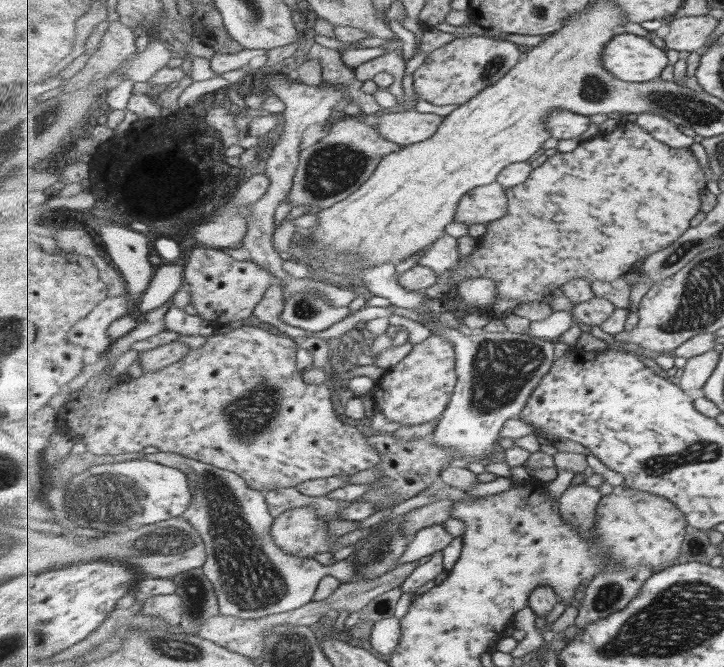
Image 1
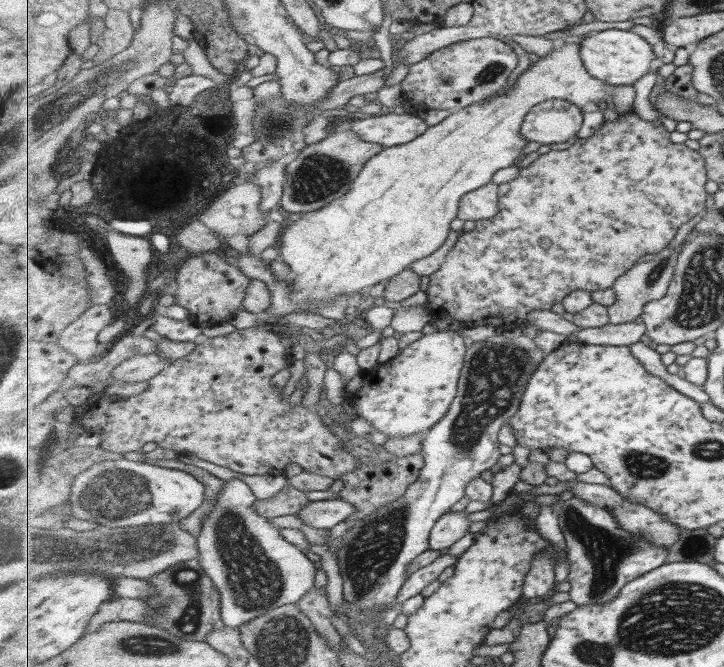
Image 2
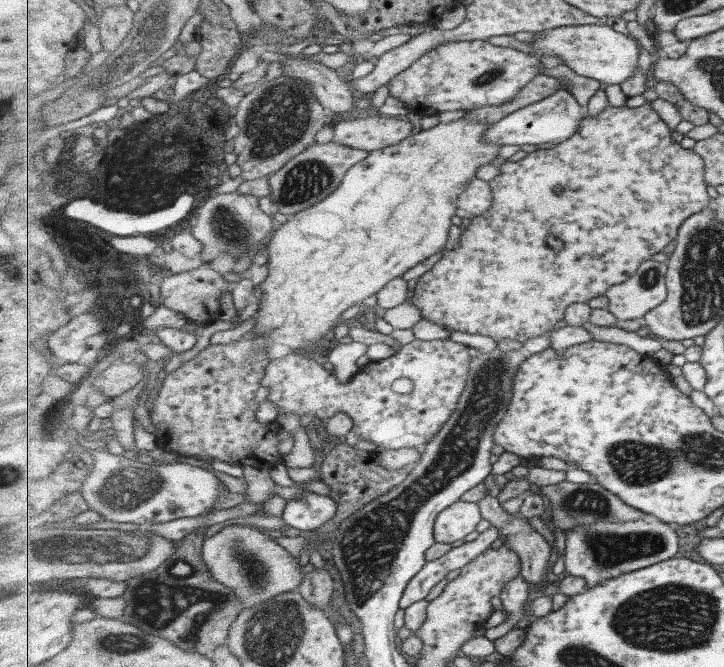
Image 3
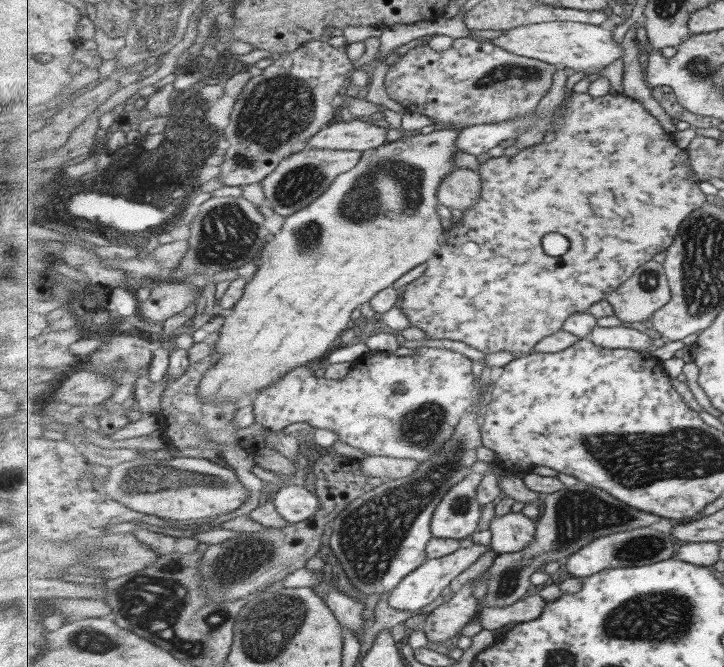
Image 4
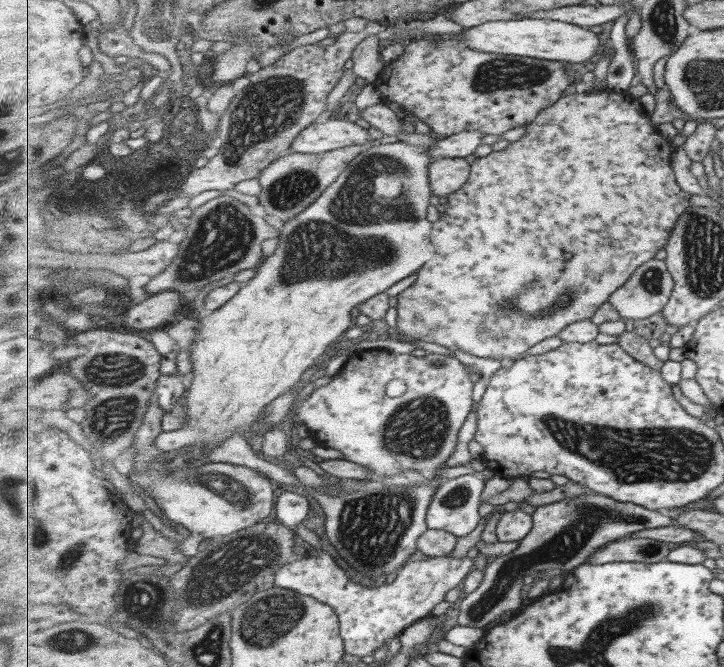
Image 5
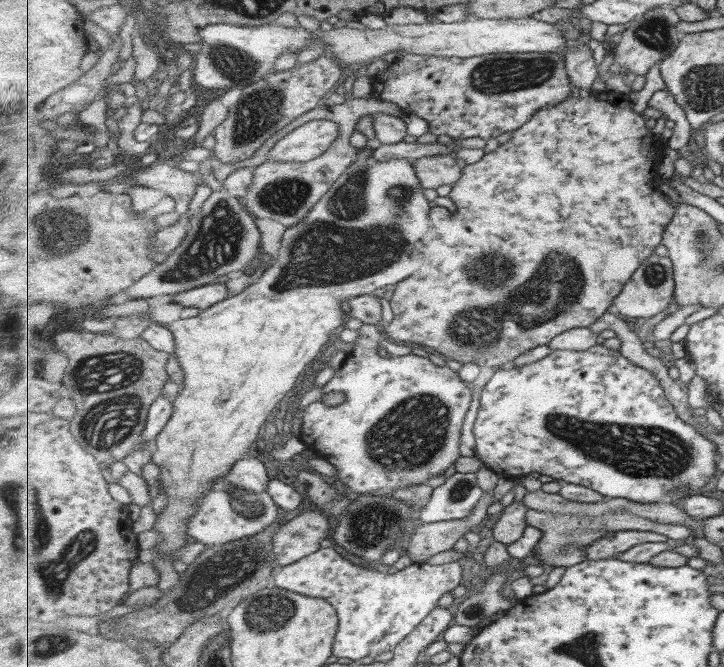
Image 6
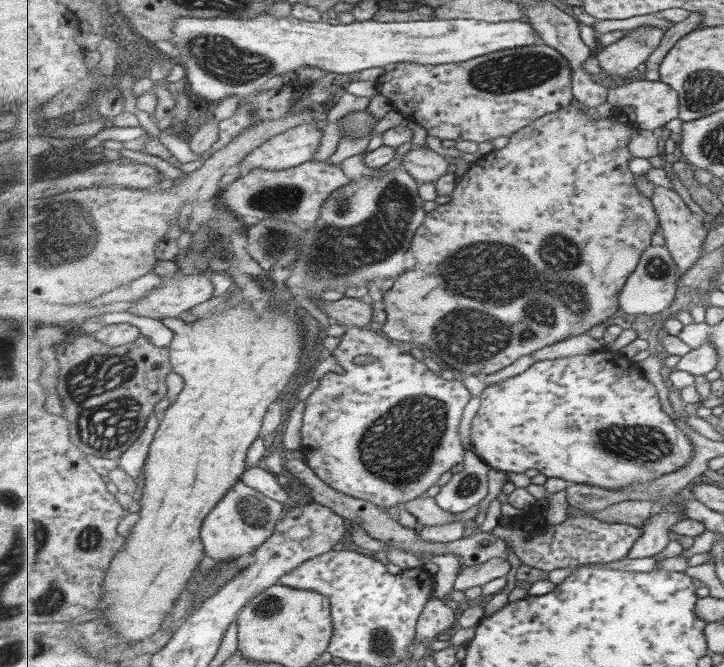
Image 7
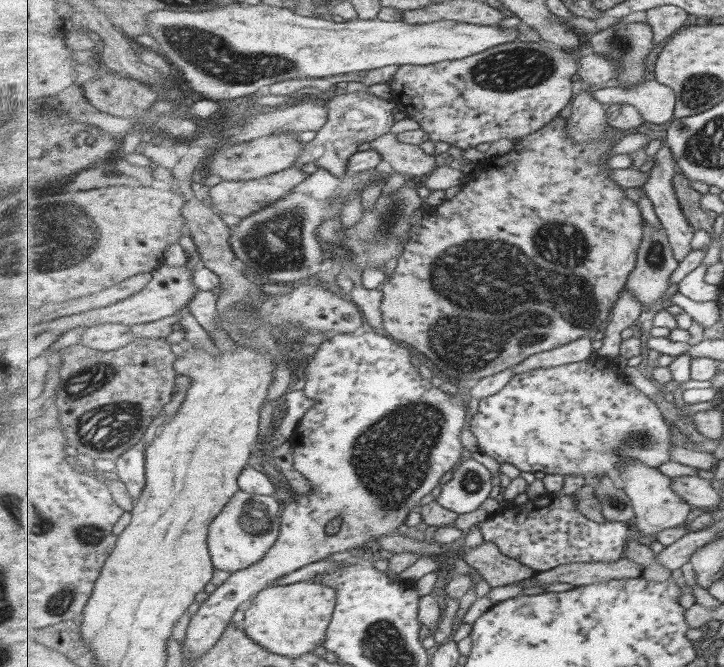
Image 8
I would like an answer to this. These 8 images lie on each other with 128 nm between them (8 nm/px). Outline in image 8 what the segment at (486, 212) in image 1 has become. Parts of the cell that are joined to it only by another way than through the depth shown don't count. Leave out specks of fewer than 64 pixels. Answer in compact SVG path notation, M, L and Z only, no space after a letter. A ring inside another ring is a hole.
M394 133L384 134L383 138L375 139L370 145L382 156L382 160L389 162L405 177L427 177L438 167L435 154L425 154L421 146L401 142Z

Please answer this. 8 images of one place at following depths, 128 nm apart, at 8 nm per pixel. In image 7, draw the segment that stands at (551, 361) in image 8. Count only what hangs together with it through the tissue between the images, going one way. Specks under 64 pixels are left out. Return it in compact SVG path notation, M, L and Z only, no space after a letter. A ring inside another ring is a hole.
M589 334L579 335L565 339L565 341L557 342L552 346L543 348L533 354L535 361L555 360L559 358L589 355L604 349L604 343L601 340L595 340Z

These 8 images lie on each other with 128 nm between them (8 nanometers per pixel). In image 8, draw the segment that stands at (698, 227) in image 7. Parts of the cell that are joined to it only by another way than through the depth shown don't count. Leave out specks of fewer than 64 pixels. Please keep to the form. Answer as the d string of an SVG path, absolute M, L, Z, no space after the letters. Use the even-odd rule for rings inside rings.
M661 146L652 157L654 158L653 165L649 171L649 179L643 184L643 190L645 190L646 195L652 201L661 226L668 234L677 262L683 262L685 257L691 254L691 240L695 236L695 230L684 215L684 210L681 208L681 203L677 198L674 187L674 176L679 171L678 164L674 159L672 150L667 146Z

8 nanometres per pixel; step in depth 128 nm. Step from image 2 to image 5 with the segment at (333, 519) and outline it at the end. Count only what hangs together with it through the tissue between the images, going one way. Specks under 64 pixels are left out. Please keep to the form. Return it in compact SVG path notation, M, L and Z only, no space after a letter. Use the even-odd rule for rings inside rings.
M282 491L276 501L276 518L289 528L297 528L311 512L307 496L292 491Z

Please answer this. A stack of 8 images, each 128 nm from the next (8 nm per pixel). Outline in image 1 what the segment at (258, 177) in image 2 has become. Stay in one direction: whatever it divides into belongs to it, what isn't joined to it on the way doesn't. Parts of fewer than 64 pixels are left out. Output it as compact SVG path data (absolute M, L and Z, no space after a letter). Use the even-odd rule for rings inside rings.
M281 73L278 75L268 75L263 80L264 86L267 86L269 90L274 92L280 100L286 105L286 111L283 116L283 123L285 123L283 134L279 137L279 142L273 147L269 159L267 160L267 169L265 170L265 176L271 179L269 190L267 194L257 201L252 206L252 213L248 218L248 229L245 238L241 240L241 247L246 249L251 262L263 266L275 278L279 283L283 279L288 278L288 283L284 289L285 298L293 296L298 292L307 292L308 290L314 290L322 296L326 296L330 303L335 307L349 306L358 295L367 295L367 293L359 286L342 287L338 284L328 285L323 283L322 280L303 280L292 277L284 267L284 261L279 256L279 251L273 248L273 232L275 232L275 212L279 208L279 204L283 202L292 191L294 185L294 178L300 165L300 147L299 144L303 140L303 134L307 127L311 124L321 123L324 125L329 118L331 112L333 112L333 106L339 104L339 100L343 98L343 90L336 85L328 85L325 87L305 85L298 81L291 75Z

